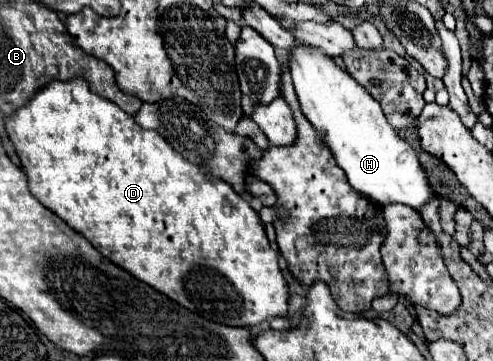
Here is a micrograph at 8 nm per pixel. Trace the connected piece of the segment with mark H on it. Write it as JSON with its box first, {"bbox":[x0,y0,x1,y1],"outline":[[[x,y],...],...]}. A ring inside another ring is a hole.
{"bbox":[288,46,434,212],"outline":[[[300,46],[290,54],[288,66],[304,116],[318,132],[320,142],[332,150],[348,184],[378,206],[398,202],[420,212],[434,198],[434,192],[418,154],[390,126],[382,106],[324,52]]]}

